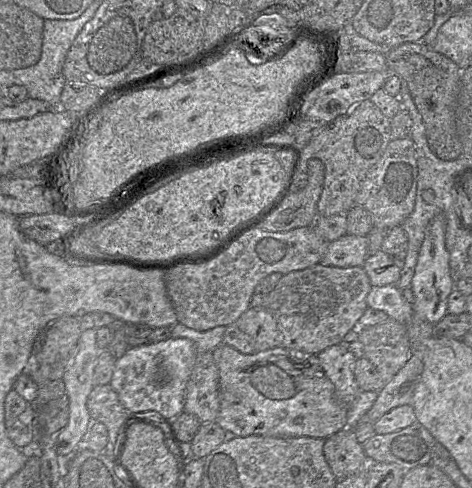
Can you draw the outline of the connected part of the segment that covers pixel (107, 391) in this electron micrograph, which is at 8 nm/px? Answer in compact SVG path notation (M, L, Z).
M110 384L95 385L88 398L88 410L92 420L104 423L108 429L109 440L105 454L112 459L120 427L131 413Z

